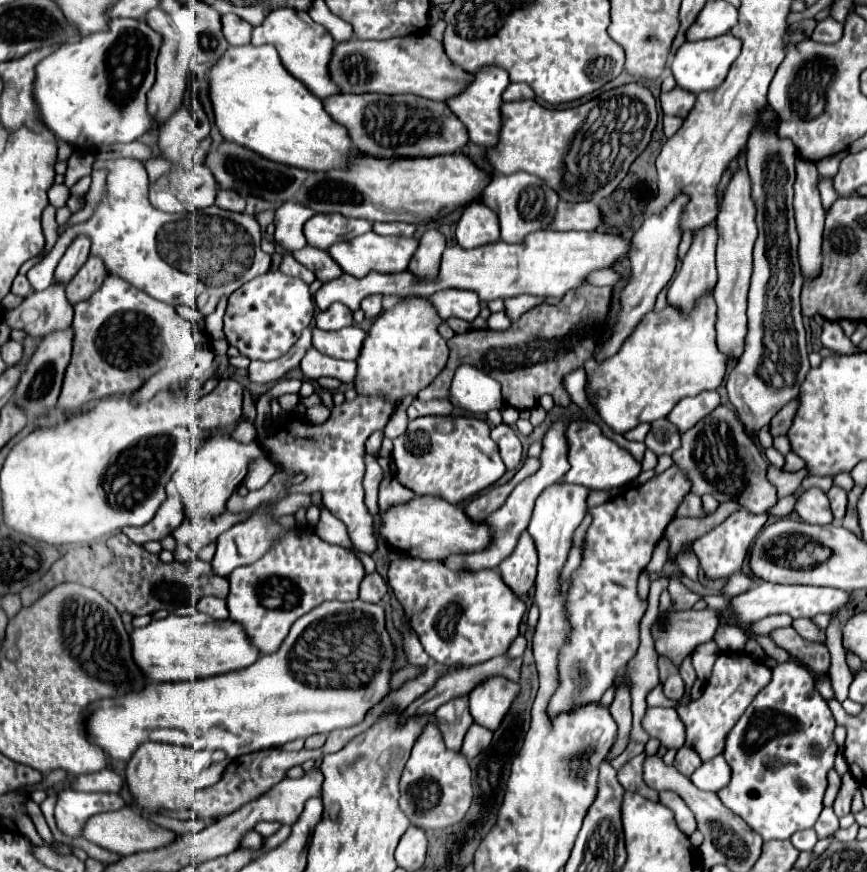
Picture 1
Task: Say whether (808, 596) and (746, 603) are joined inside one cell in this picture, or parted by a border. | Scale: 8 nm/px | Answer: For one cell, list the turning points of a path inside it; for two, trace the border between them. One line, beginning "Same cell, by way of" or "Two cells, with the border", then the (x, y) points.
Same cell, by way of (777, 605)

